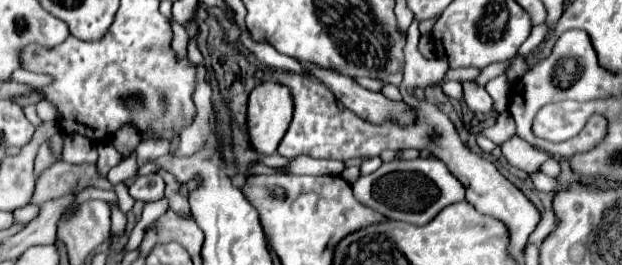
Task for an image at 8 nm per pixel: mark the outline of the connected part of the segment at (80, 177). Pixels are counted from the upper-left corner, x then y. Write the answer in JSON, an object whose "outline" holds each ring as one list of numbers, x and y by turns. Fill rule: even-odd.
{"outline":[[57,161,51,165,51,169,45,169,45,173,37,175,37,185,33,191,31,205,43,205,49,199,61,197,69,191,81,191,83,187,93,185,99,189,113,189,113,185,97,175,95,165,81,163,81,165,69,165,65,161]]}

